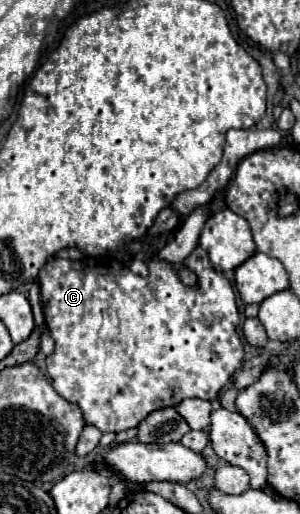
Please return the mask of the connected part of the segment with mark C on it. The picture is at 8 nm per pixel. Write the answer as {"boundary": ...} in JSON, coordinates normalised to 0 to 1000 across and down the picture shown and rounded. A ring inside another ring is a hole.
{"boundary":[[[660,477],[633,500],[600,512],[600,516],[573,516],[573,512],[553,512],[553,508],[533,508],[527,500],[513,500],[500,512],[493,512],[493,539],[467,539],[467,535],[447,535],[407,508],[393,504],[373,504],[373,500],[273,500],[260,508],[240,508],[240,504],[200,504],[200,500],[180,500],[153,512],[153,519],[133,527],[133,574],[140,574],[140,597],[147,597],[147,617],[153,617],[153,632],[167,640],[167,652],[187,667],[180,675],[180,687],[153,695],[153,722],[160,730],[173,733],[173,749],[187,757],[187,765],[253,788],[267,788],[273,796],[273,807],[287,815],[287,823],[300,827],[320,827],[340,842],[353,839],[413,839],[413,835],[433,835],[433,831],[453,831],[487,807],[500,807],[507,800],[520,796],[547,796],[547,792],[587,792],[600,780],[627,776],[627,772],[660,772],[660,776],[687,776],[687,780],[720,780],[727,776],[727,765],[740,757],[740,749],[773,733],[773,726],[787,718],[807,714],[807,663],[787,648],[787,632],[800,625],[793,617],[793,597],[787,597],[787,574],[773,566],[773,554],[767,547],[753,543],[747,531],[733,527],[713,527],[700,519],[700,508],[693,508],[693,496],[687,488]],[[600,519],[627,519],[640,523],[653,535],[660,535],[660,547],[667,554],[653,562],[640,558],[613,558],[613,551],[600,551],[587,527]]]}

